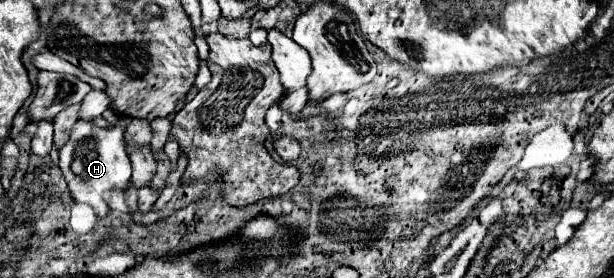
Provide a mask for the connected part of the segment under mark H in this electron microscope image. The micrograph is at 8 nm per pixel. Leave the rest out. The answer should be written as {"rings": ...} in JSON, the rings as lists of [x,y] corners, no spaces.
{"rings":[[[78,122],[72,130],[70,140],[60,150],[60,170],[68,182],[68,190],[76,202],[88,204],[94,208],[98,218],[106,218],[110,212],[108,202],[104,200],[106,192],[126,192],[130,186],[130,158],[122,138],[122,128],[98,128],[96,124]]]}

